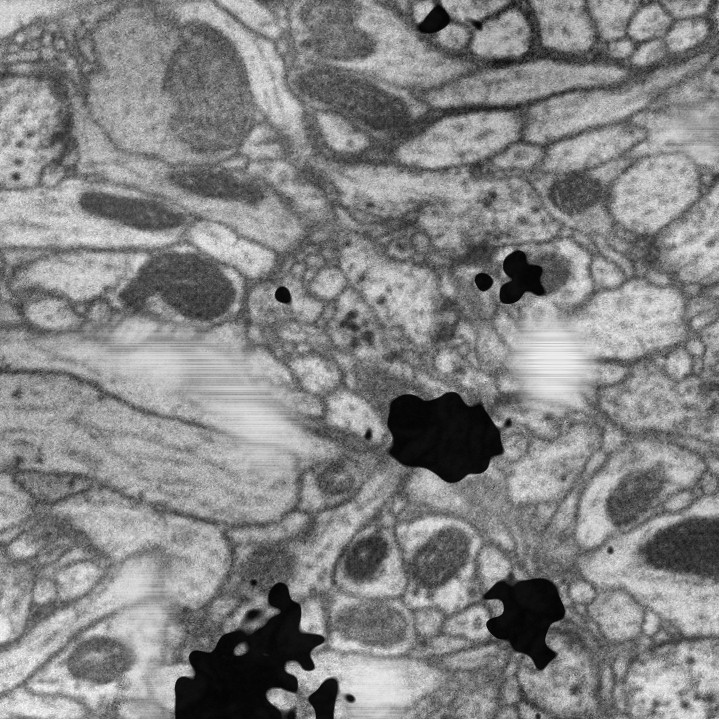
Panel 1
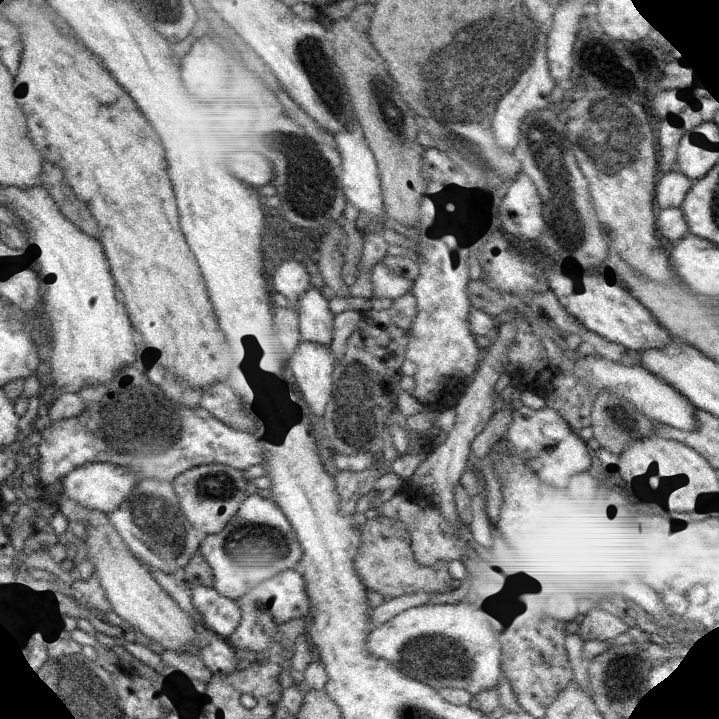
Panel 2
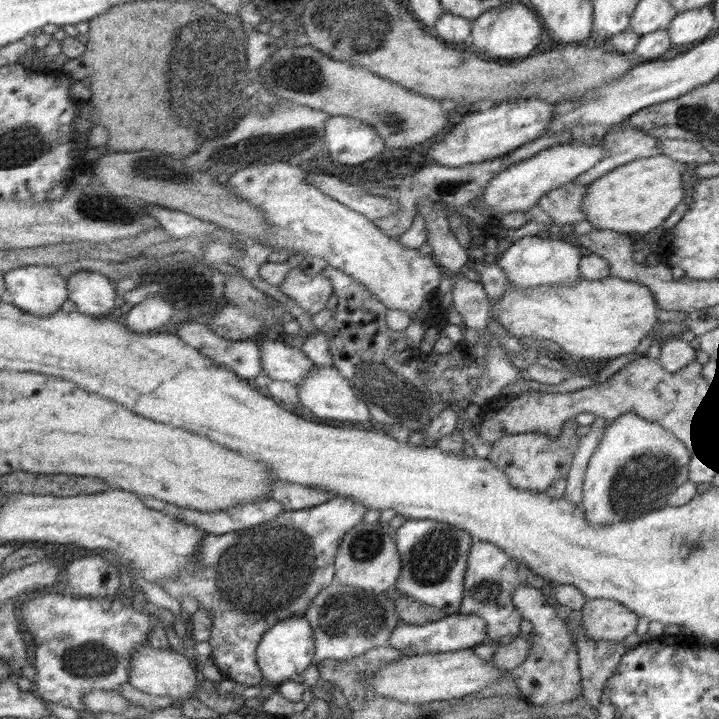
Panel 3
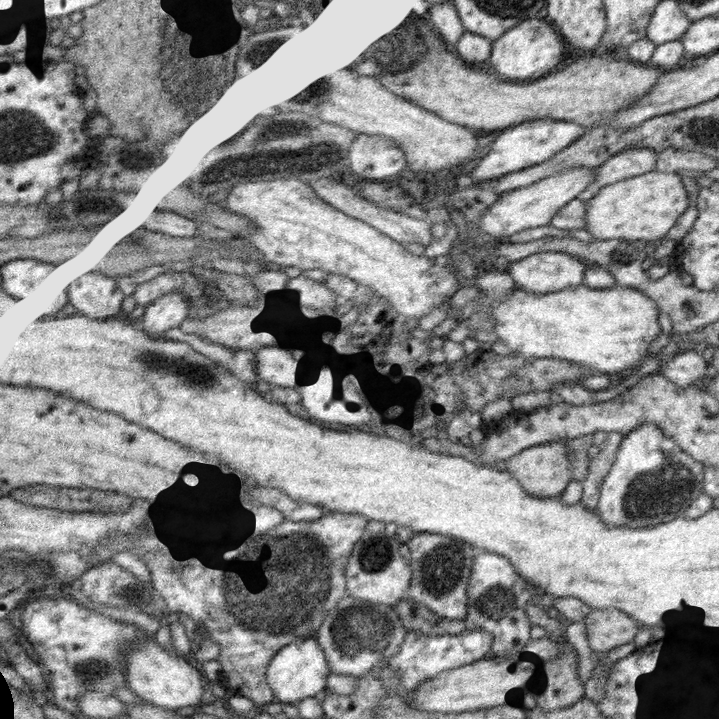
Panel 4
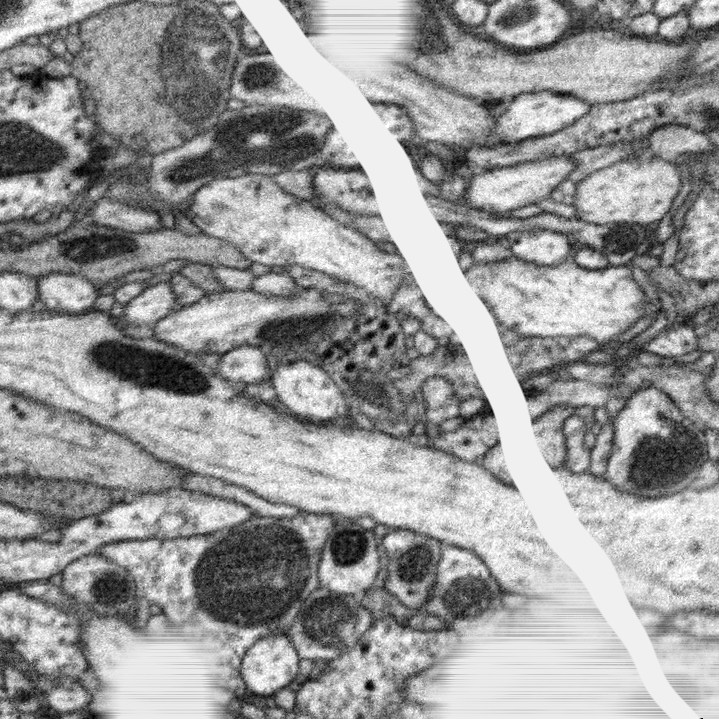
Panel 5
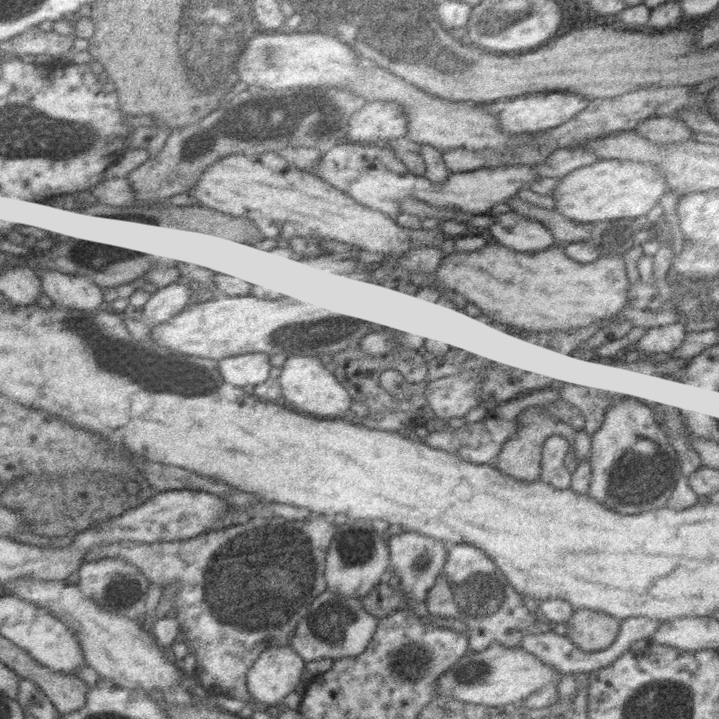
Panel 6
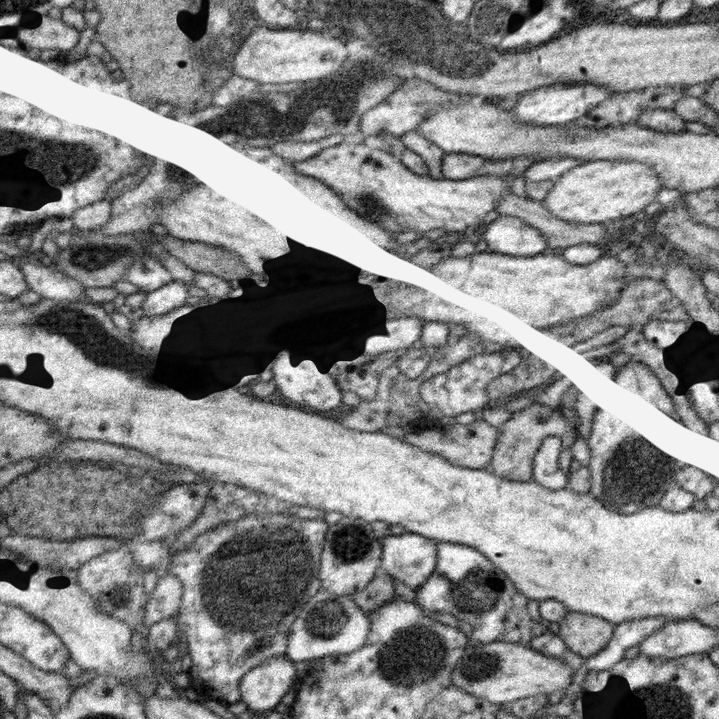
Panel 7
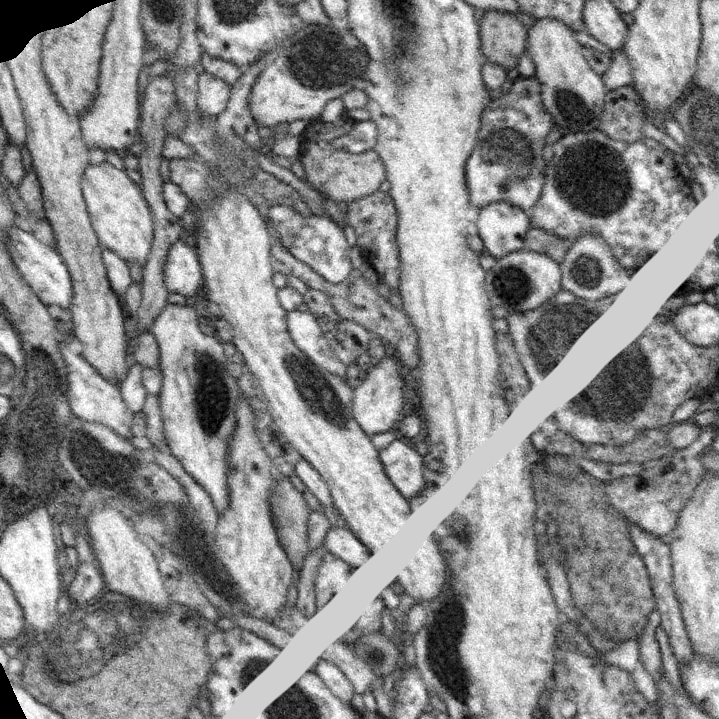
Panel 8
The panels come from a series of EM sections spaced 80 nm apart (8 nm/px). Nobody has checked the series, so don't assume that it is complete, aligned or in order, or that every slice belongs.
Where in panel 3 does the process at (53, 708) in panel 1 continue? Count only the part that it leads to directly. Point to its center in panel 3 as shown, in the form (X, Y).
(3, 701)

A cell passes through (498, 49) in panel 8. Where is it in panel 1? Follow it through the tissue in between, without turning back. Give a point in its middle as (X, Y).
(618, 618)

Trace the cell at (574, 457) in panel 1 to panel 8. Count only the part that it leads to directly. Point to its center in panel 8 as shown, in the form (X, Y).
(339, 175)

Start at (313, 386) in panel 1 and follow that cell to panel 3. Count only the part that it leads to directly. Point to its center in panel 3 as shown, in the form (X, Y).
(278, 362)

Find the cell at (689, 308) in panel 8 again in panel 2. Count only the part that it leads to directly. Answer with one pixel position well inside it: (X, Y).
(102, 486)

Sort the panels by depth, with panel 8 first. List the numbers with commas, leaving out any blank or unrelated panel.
8, 7, 6, 5, 4, 3, 2, 1

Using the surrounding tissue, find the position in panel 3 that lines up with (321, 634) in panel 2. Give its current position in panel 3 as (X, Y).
(548, 563)

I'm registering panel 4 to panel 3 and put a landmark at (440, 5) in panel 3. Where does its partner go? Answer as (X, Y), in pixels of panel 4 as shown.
(462, 29)

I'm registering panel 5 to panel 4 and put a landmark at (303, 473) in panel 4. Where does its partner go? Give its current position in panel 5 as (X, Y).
(284, 471)

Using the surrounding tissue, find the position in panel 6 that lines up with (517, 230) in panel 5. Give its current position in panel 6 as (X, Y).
(505, 225)

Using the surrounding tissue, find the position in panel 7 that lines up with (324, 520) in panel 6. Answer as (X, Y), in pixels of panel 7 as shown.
(322, 519)

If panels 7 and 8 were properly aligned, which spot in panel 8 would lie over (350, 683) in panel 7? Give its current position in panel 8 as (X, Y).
(637, 223)

